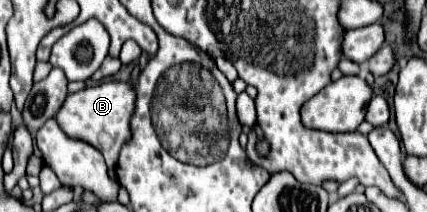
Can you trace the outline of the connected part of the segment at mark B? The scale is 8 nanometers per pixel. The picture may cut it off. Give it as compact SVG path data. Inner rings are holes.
M101 82L97 86L85 88L81 92L69 94L63 108L55 116L59 126L71 138L85 140L93 144L105 156L107 166L115 166L119 150L131 140L131 114L135 112L135 86L131 82Z

